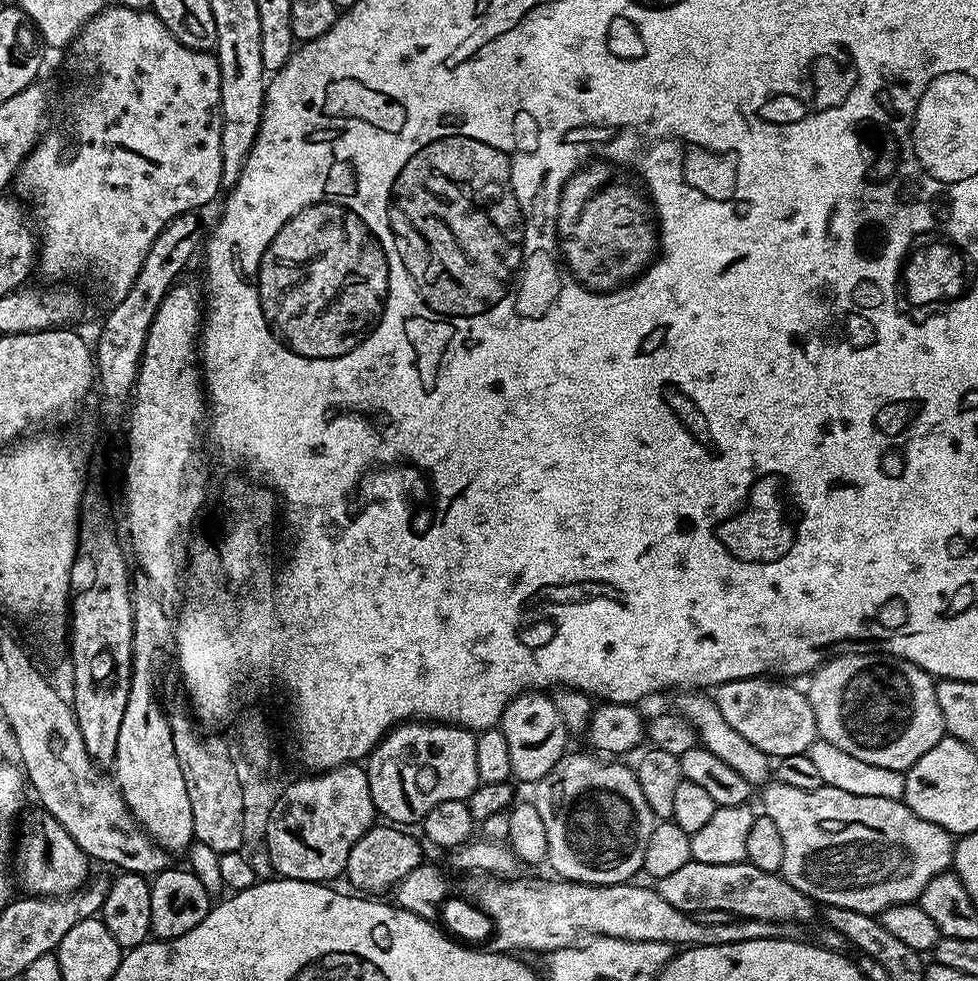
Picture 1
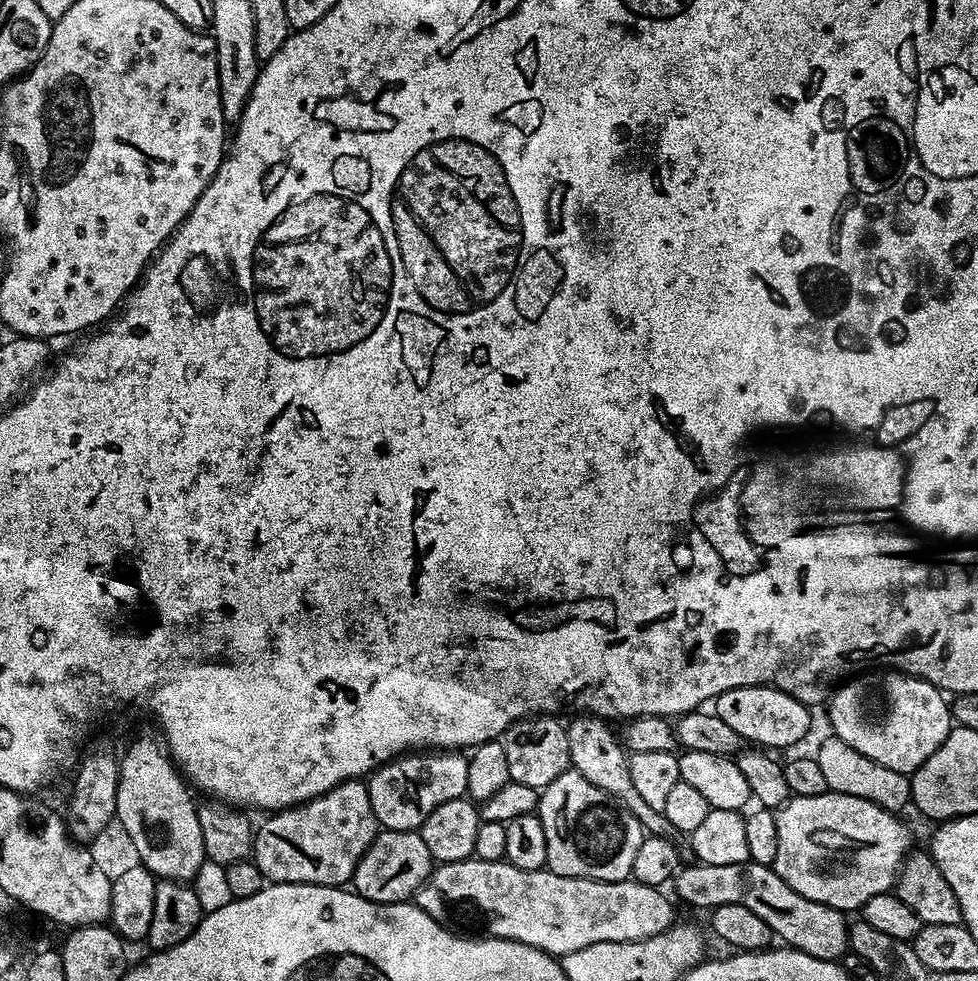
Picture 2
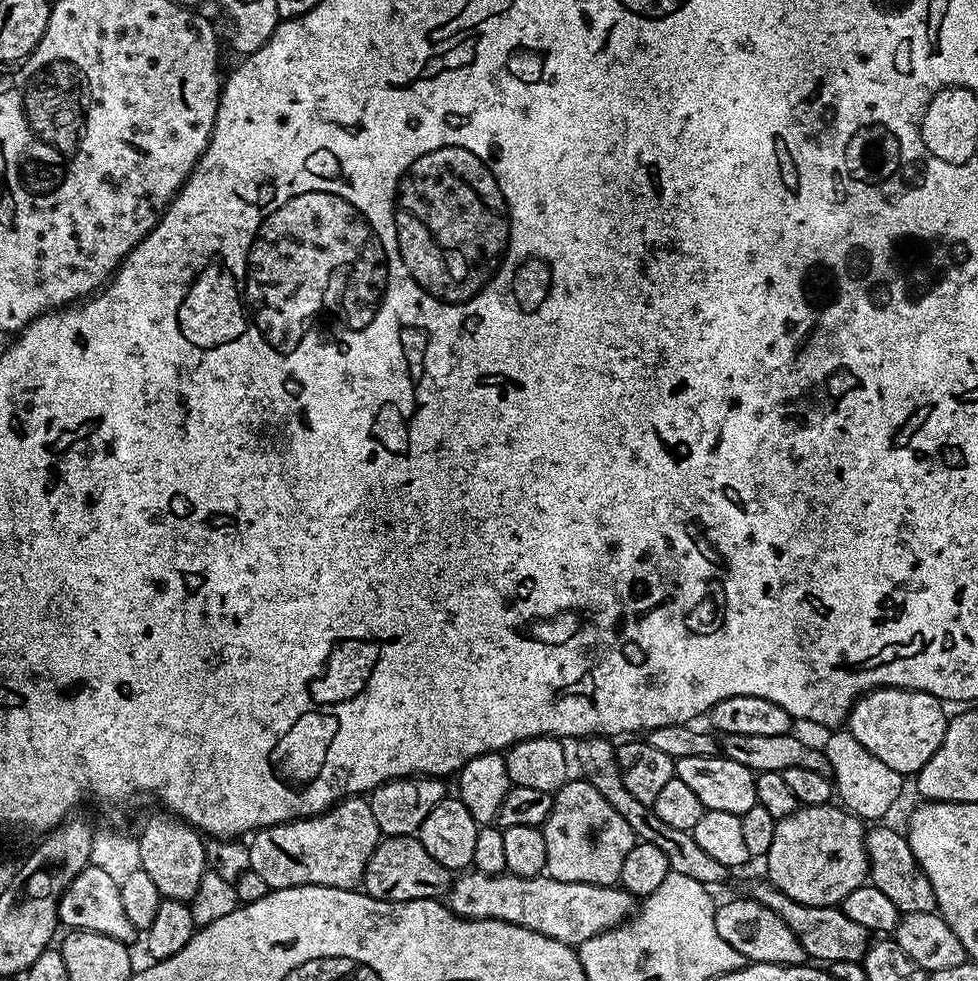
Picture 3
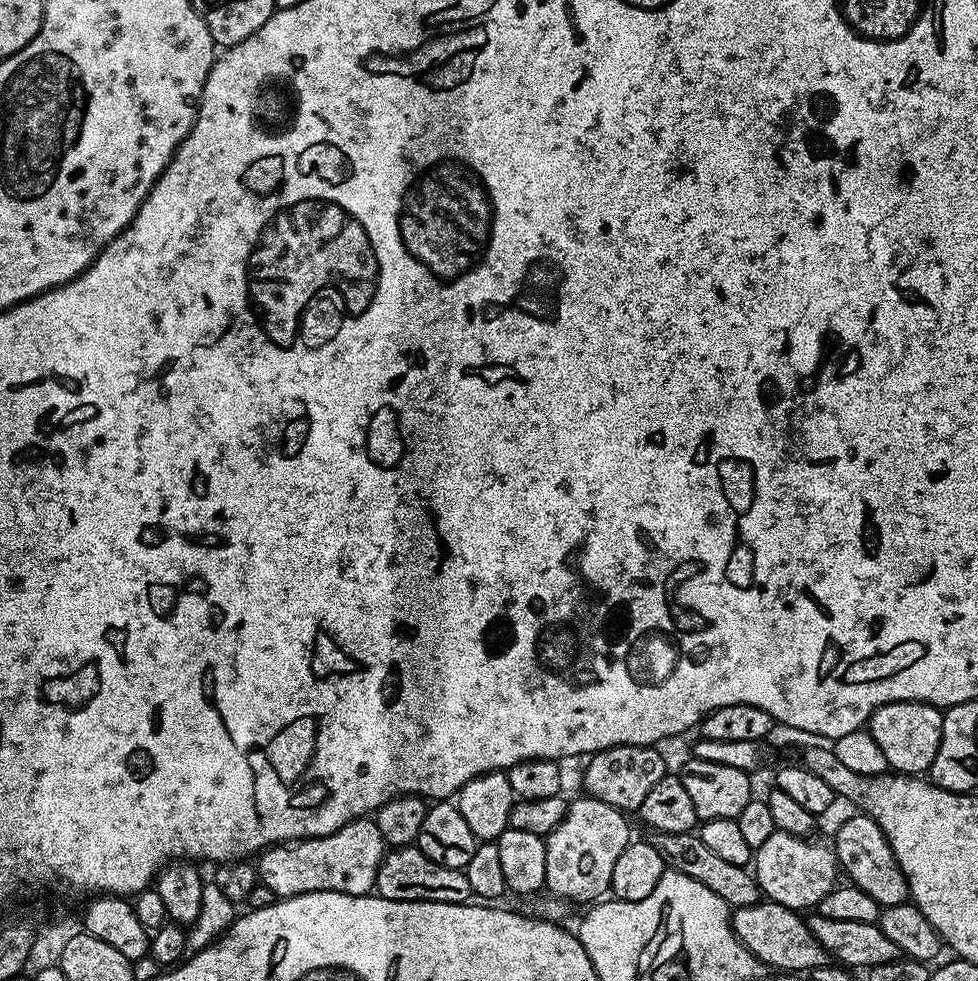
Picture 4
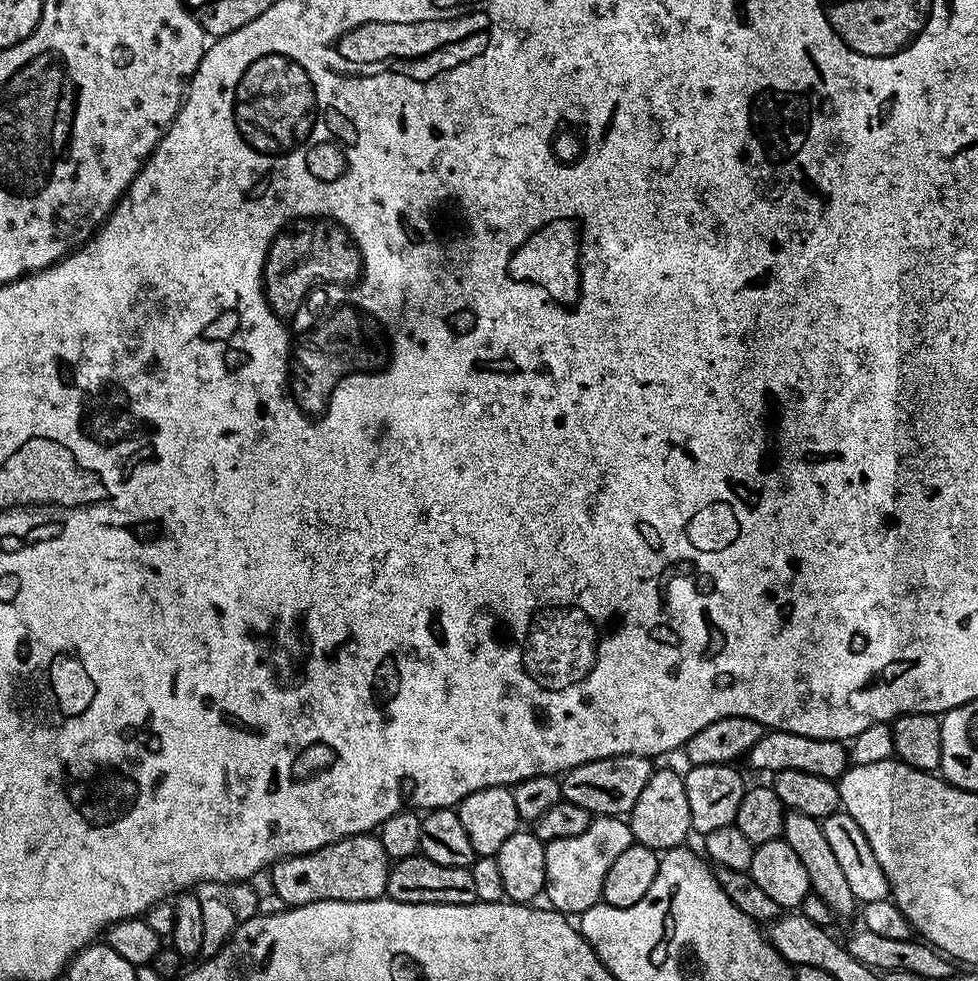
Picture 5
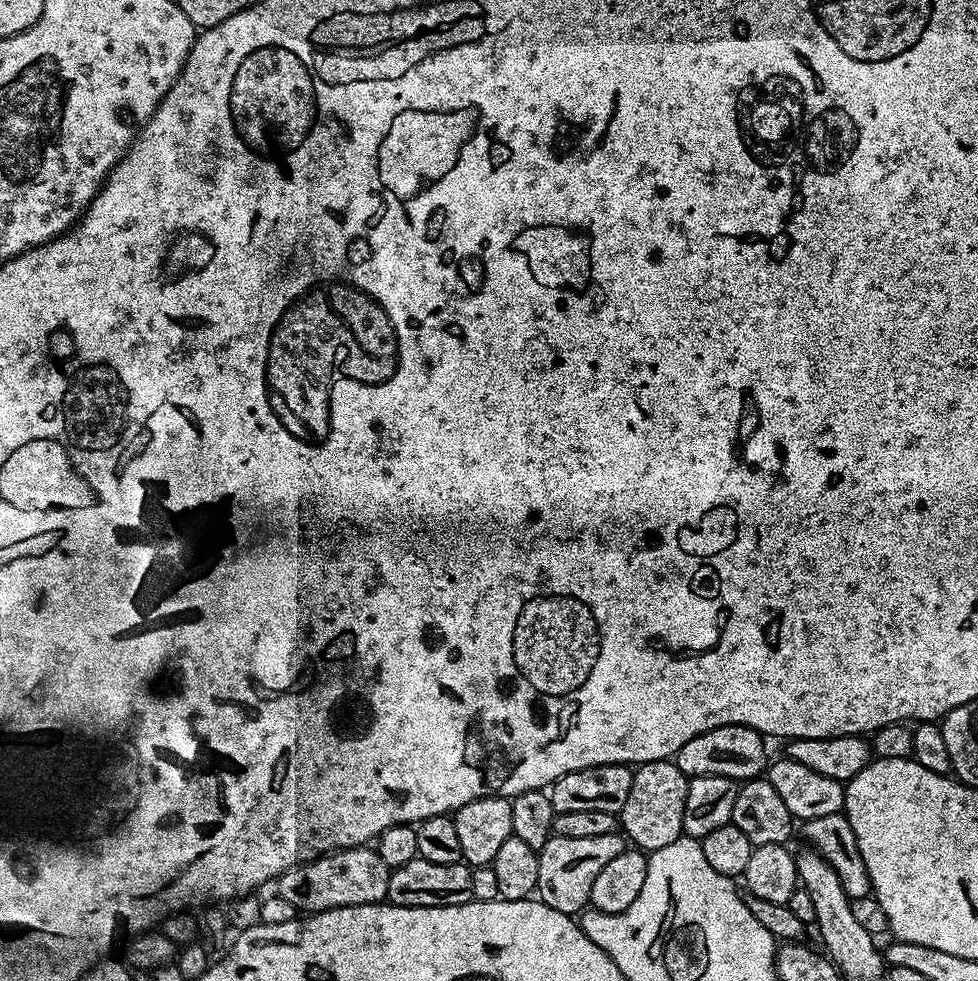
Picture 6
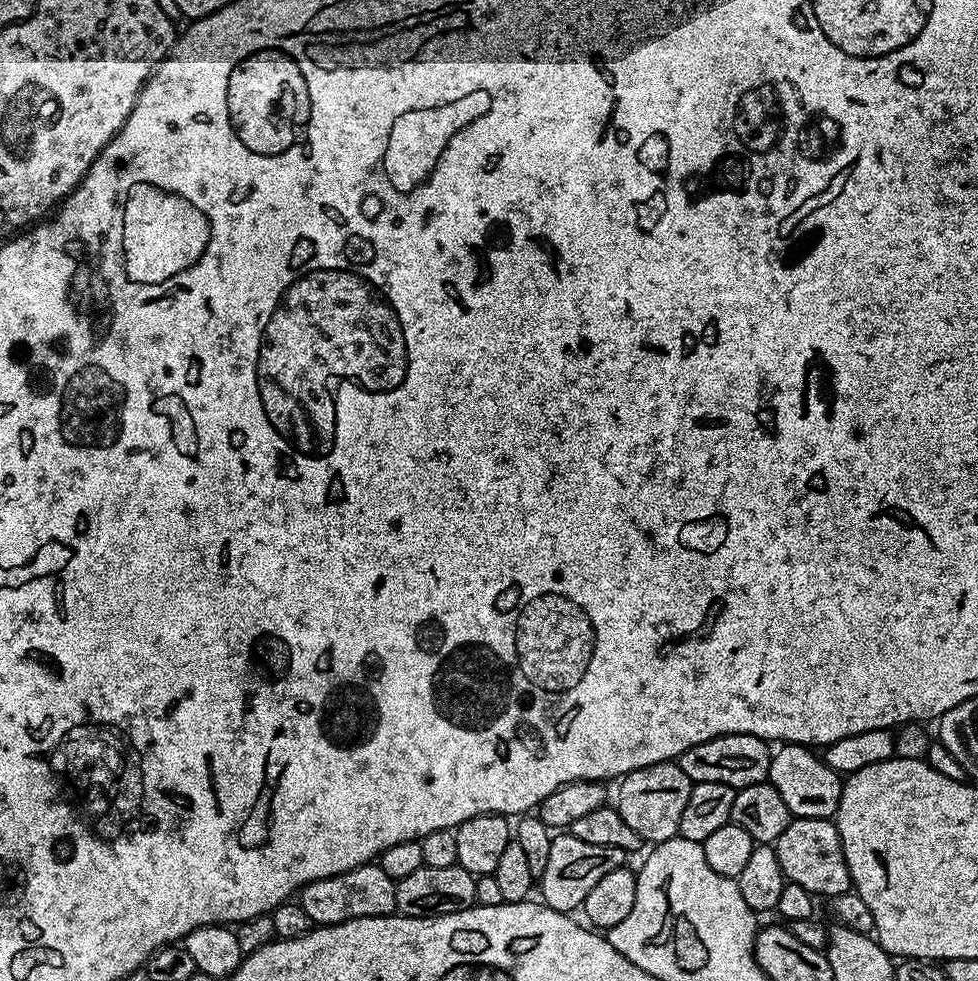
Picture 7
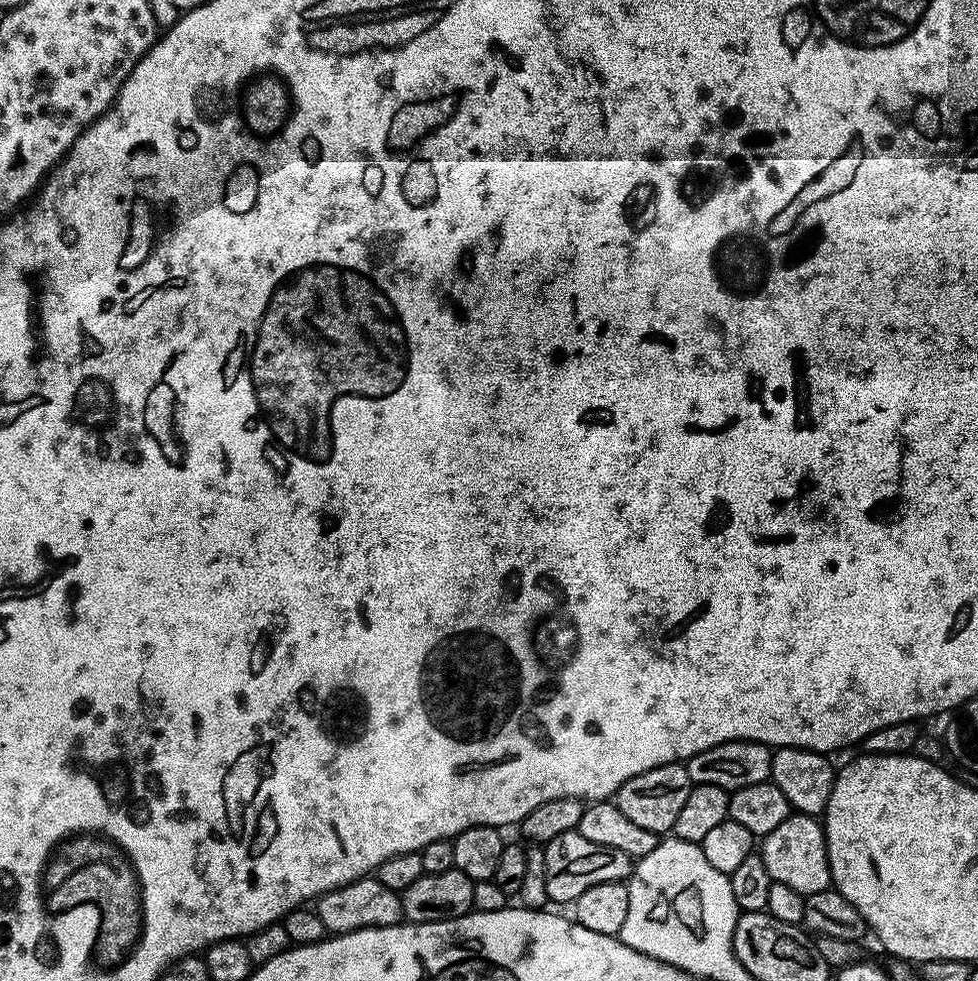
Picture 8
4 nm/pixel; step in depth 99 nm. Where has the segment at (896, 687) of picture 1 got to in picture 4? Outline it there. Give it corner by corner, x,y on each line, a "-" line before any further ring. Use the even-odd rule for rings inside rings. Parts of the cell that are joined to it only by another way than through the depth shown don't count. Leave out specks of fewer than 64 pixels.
890,702
872,711
866,731
886,754
889,769
896,774
924,774
929,771
942,742
944,712
922,702

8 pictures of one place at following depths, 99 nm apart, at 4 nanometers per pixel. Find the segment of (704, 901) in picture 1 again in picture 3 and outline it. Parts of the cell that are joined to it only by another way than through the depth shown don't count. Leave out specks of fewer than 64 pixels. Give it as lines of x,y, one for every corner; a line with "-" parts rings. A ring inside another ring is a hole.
771,882
763,883
753,886
752,892
750,892
751,899
774,910
774,914
778,914
778,918
782,918
782,922
786,922
786,926
790,926
790,930
794,930
794,938
798,938
805,957
812,959
813,956
816,959
813,961
828,964
863,961
870,943
870,933
862,926
858,926
858,922
846,918
846,914
841,912
839,907
806,906
802,902
794,902
794,898
779,892

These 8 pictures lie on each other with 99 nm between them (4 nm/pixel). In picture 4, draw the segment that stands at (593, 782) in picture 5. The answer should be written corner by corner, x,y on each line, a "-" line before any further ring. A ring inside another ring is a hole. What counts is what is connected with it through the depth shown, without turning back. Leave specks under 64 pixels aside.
614,746
593,752
587,757
584,768
584,789
587,795
593,796
598,802
606,802
619,808
625,814
639,813
642,802
654,790
654,785
666,774
664,756
659,747
646,746

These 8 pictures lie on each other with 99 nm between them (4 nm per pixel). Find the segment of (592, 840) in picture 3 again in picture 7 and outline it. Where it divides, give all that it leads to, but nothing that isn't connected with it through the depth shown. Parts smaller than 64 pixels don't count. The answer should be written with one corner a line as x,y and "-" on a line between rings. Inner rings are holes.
556,834
552,837
550,859
546,870
538,877
538,892
541,892
543,903
556,912
571,913
571,908
579,909
586,894
610,870
625,867
626,853
618,846
594,846
591,842
581,842
571,834

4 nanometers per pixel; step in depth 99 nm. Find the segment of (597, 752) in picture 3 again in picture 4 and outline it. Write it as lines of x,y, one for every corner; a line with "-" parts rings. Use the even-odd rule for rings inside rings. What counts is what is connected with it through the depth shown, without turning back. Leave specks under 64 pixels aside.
649,831
646,839
650,846
654,846
654,850
658,850
658,854
662,854
665,865
671,871
686,874
686,878
694,878
694,882
702,882
702,886
714,890
714,894
718,894
718,898
722,898
722,902
726,902
729,909
761,903
762,893
755,875
747,867
734,866
734,862
725,862
720,855
711,852
695,831
682,834

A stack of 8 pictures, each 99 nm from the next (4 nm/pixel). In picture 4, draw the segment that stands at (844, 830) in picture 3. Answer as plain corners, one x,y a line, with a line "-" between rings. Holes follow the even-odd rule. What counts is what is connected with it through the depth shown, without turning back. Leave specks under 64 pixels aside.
777,830
762,842
762,846
754,852
754,875
756,883
760,885
761,893
771,903
781,904
787,908
805,910
804,908
815,909
830,894
832,889
837,887
836,872
838,876
838,861
835,851
831,847
823,848
820,844
811,844
811,839
802,836
792,836
789,832

